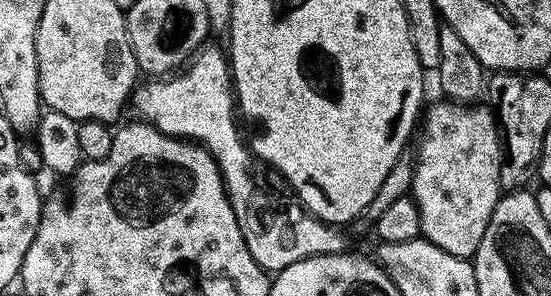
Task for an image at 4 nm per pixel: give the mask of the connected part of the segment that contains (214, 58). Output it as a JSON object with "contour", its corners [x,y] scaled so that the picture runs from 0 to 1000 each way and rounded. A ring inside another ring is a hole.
{"contour":[[[376,155],[325,243],[296,270],[269,270],[263,291],[261,280],[249,287],[236,334],[238,368],[247,368],[260,409],[294,449],[347,473],[385,524],[407,598],[407,632],[425,703],[432,770],[439,770],[439,811],[446,811],[454,865],[481,919],[506,919],[526,892],[541,892],[541,878],[570,865],[626,855],[633,831],[617,780],[623,774],[601,750],[586,750],[552,706],[543,679],[521,682],[512,659],[492,655],[475,618],[465,615],[463,581],[450,574],[461,551],[461,524],[452,483],[436,470],[436,439],[428,429],[432,385],[425,368],[417,209],[408,172],[405,182],[396,159]]]}

